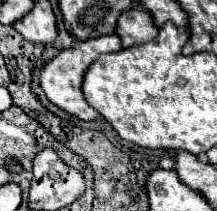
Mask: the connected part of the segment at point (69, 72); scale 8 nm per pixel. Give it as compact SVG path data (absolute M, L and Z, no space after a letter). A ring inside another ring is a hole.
M108 35L108 37L98 37L98 39L86 39L86 41L78 41L68 49L62 49L54 59L50 59L42 71L40 71L40 89L44 91L44 95L48 97L50 103L54 103L56 107L60 107L62 111L66 111L72 117L78 117L82 121L94 121L98 117L98 111L92 109L84 95L82 95L82 77L90 65L90 61L94 61L96 57L104 55L104 53L116 53L120 51L120 39L116 35Z

